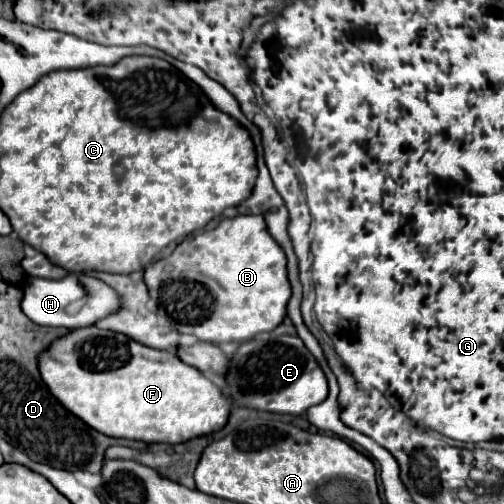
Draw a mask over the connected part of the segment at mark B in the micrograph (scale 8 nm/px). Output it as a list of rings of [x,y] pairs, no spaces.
[[[236,216],[224,218],[214,230],[204,230],[176,246],[176,250],[162,260],[156,260],[146,268],[144,282],[154,300],[156,314],[164,324],[172,326],[182,334],[194,334],[204,342],[246,342],[256,334],[272,332],[286,318],[288,298],[292,288],[288,286],[284,250],[268,234],[262,216]]]

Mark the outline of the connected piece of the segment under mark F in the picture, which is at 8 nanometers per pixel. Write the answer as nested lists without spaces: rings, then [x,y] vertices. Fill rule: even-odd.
[[[96,326],[76,328],[68,336],[52,342],[52,346],[40,354],[40,374],[62,406],[94,430],[112,438],[140,440],[146,444],[180,444],[218,432],[228,424],[232,406],[232,400],[224,396],[212,380],[194,366],[184,364],[174,350],[156,350],[124,334],[100,330]]]

